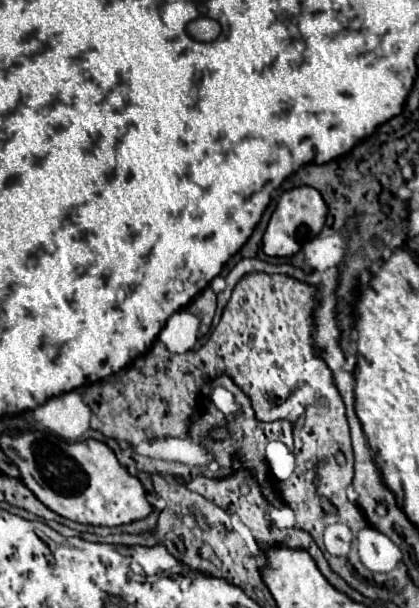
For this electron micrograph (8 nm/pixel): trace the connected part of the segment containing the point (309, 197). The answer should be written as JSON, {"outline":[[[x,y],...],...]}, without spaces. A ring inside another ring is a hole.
{"outline":[[[310,186],[286,190],[280,196],[276,210],[272,212],[272,218],[270,218],[268,228],[264,232],[264,238],[262,238],[264,254],[266,256],[292,256],[292,254],[296,254],[302,248],[302,244],[306,244],[306,240],[314,240],[320,234],[324,220],[326,220],[326,212],[328,212],[328,208],[326,208],[318,190],[314,190]]]}

